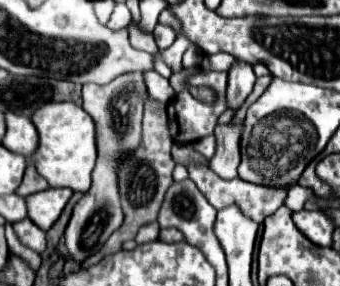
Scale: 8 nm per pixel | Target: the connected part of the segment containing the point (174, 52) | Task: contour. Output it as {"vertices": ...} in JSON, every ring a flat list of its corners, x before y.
{"vertices":[[181,36,177,38,177,42,167,48,167,50,159,50,163,62,171,68,171,72,181,72,183,70,183,64,181,64]]}

